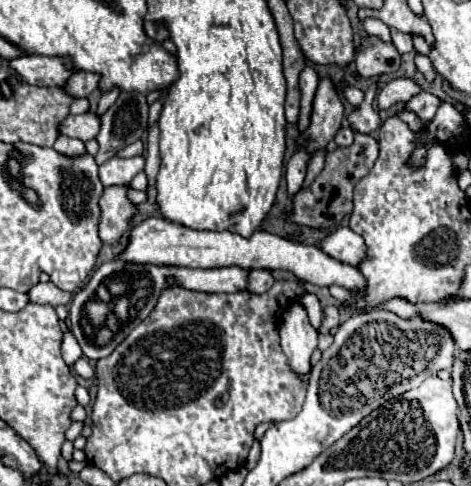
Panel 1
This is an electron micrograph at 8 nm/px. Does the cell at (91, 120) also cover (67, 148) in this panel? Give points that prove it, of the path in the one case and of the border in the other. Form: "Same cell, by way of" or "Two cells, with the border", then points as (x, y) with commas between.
Two cells, with the border (60, 135), (69, 136), (69, 138), (76, 138), (82, 140), (85, 143)

